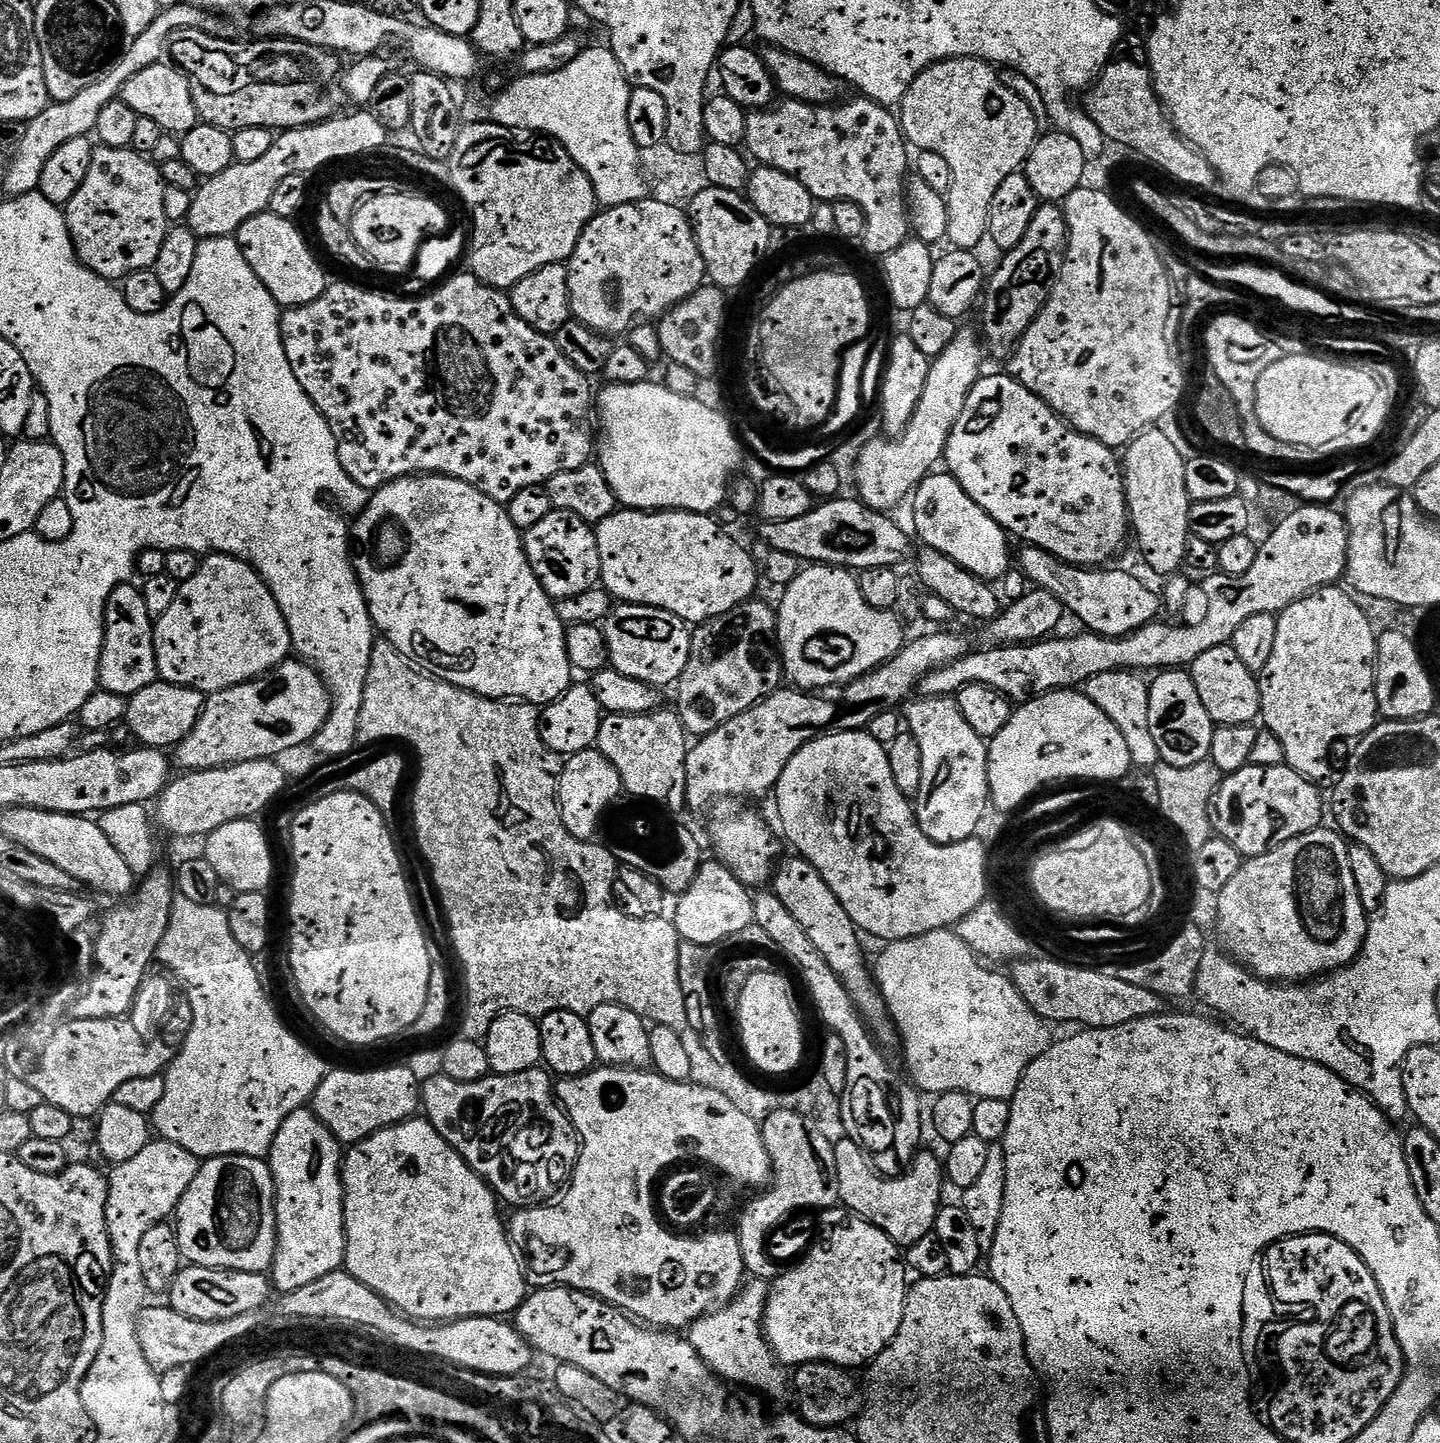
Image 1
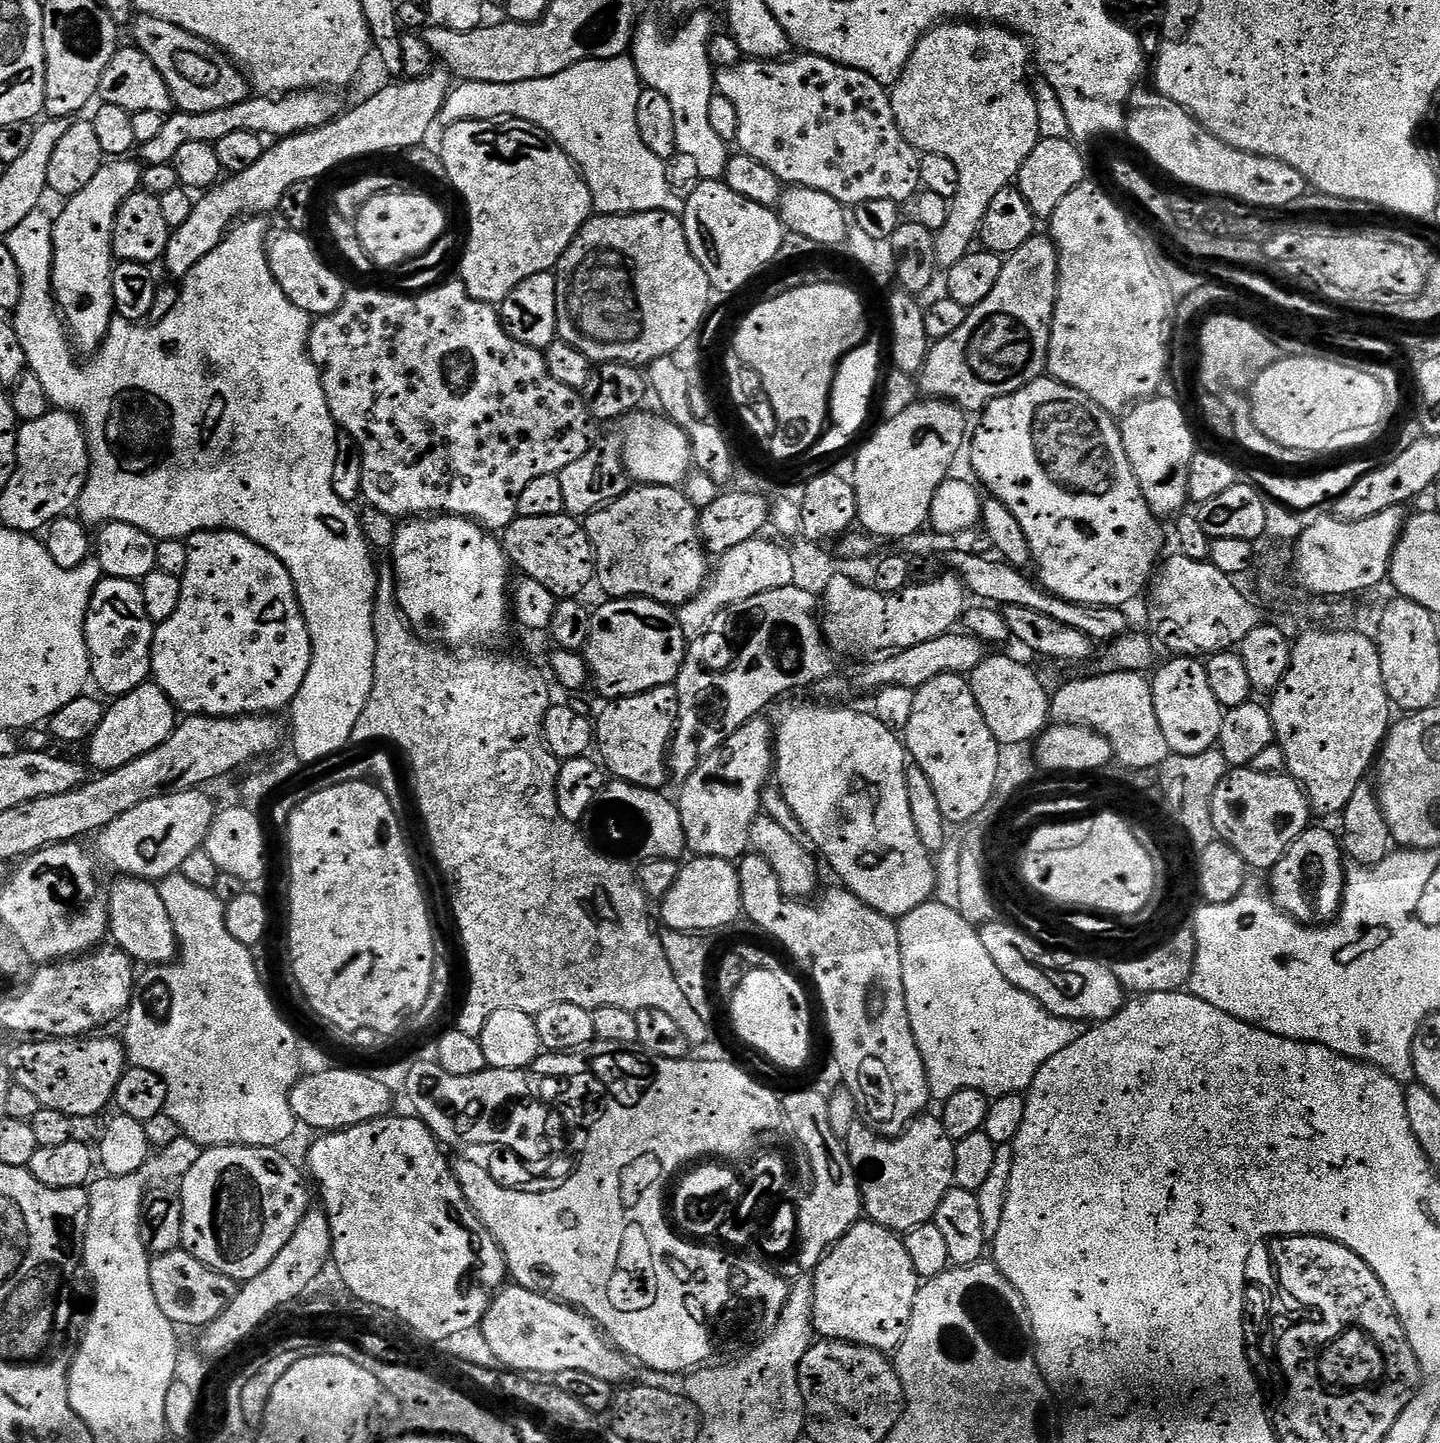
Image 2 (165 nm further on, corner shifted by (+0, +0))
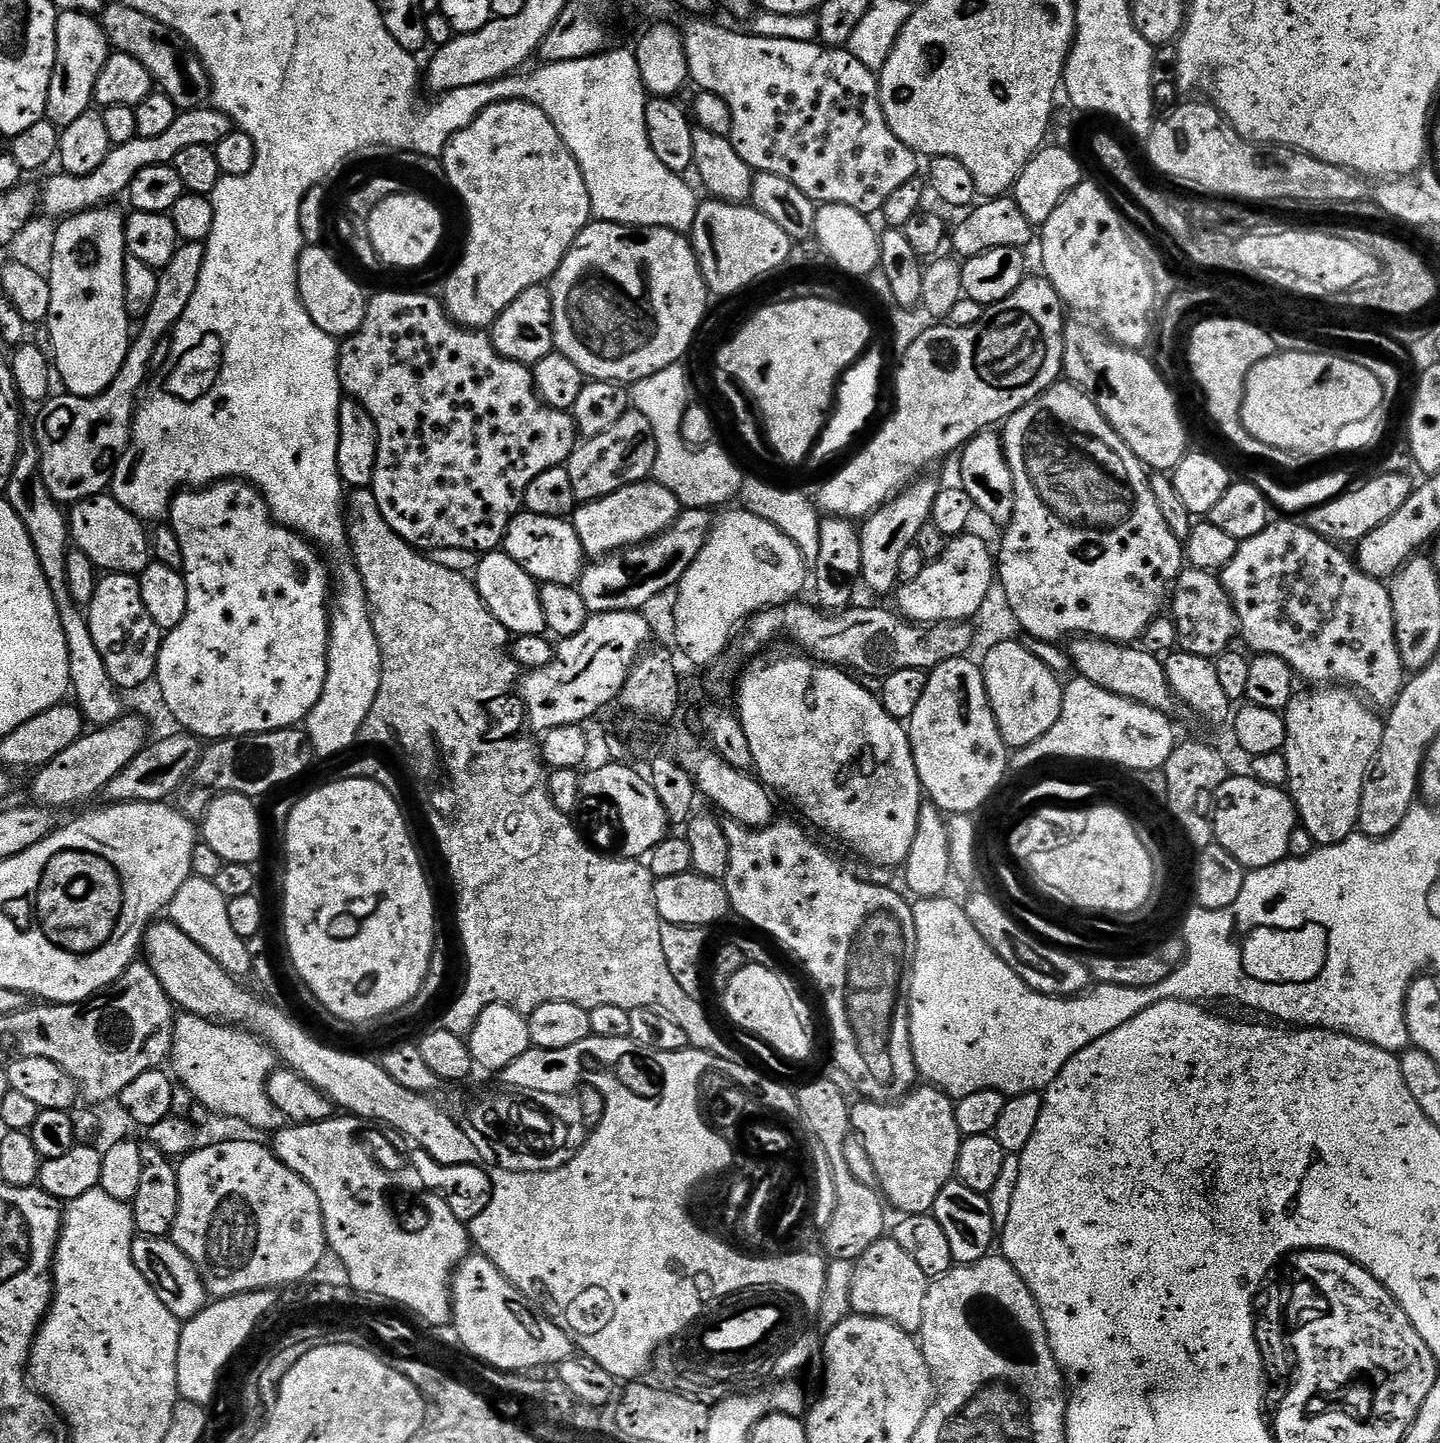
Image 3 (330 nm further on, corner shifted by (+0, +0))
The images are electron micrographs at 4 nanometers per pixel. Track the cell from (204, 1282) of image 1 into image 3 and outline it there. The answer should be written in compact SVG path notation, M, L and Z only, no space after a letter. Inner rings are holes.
M137 1235L132 1241L132 1257L134 1266L142 1270L142 1278L154 1286L154 1294L162 1298L166 1310L174 1314L181 1322L187 1322L196 1317L210 1303L210 1293L200 1277L200 1272L194 1266L192 1259L168 1236Z

